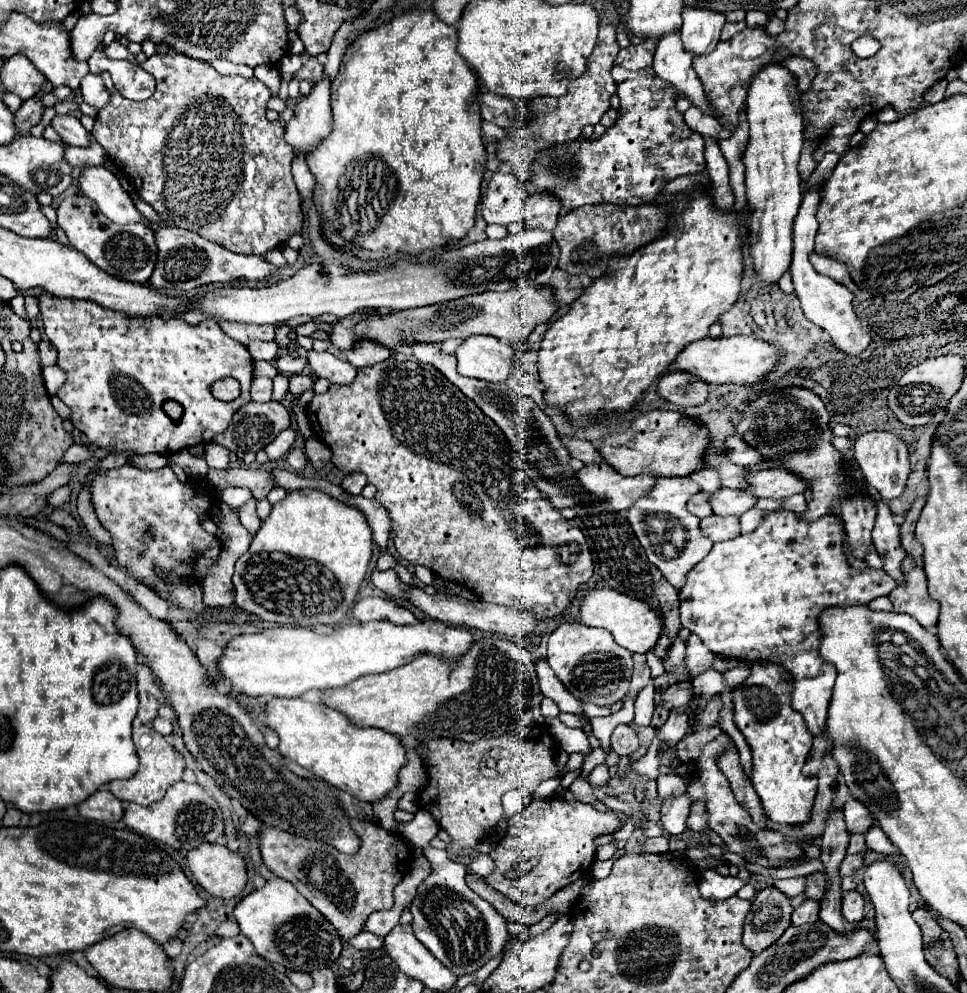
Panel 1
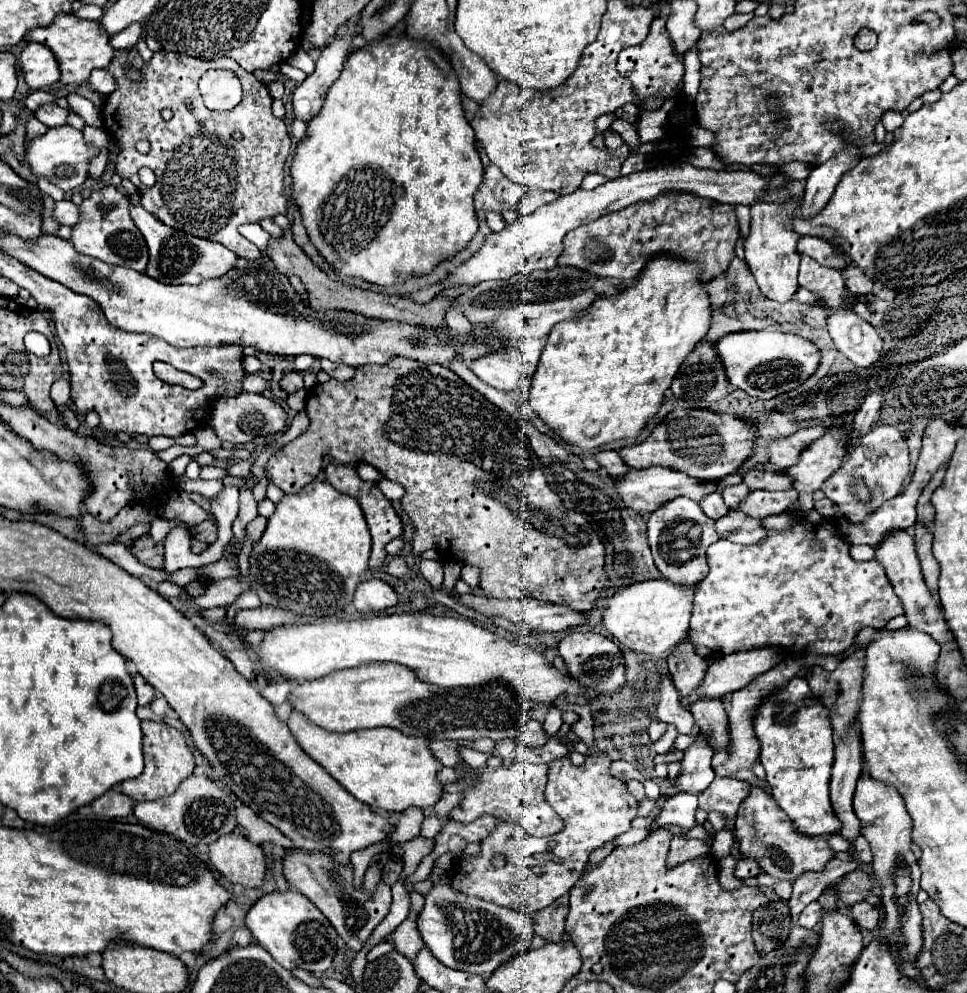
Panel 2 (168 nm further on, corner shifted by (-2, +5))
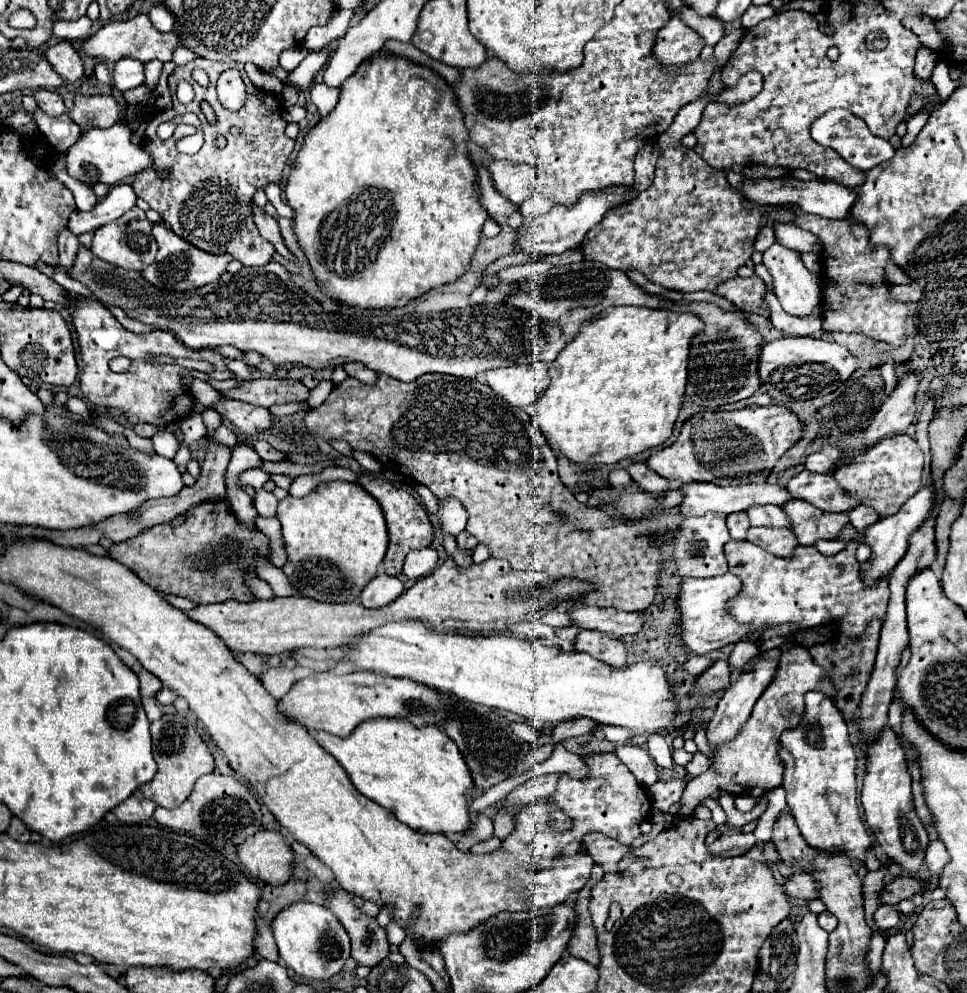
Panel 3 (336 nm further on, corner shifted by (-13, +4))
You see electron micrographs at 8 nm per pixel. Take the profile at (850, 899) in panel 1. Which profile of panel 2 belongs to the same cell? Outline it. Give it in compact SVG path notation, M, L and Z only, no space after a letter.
M856 903L852 905L852 917L856 921L858 927L862 929L874 929L878 925L878 919L880 919L880 911L870 905L870 903Z

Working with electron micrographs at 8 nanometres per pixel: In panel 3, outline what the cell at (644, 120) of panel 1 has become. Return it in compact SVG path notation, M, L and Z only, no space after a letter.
M673 14L667 26L659 30L653 54L665 66L665 70L675 70L695 60L703 46L703 38L693 28L689 28L679 14Z

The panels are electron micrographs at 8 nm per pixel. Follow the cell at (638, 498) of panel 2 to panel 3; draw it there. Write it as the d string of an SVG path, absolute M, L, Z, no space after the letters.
M683 484L681 490L685 490L685 500L681 504L681 514L683 516L701 516L705 512L723 512L723 514L731 514L731 512L741 512L751 508L753 504L775 504L775 506L783 506L789 500L793 500L793 496L789 494L787 488L779 486L779 484L741 484L741 486L717 486L717 484Z

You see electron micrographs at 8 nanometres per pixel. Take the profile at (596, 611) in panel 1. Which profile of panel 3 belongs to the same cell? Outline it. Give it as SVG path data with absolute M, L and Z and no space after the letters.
M731 572L717 578L685 578L679 592L677 610L681 616L681 640L693 654L709 654L723 648L725 644L735 644L741 638L747 638L753 628L737 624L729 616L729 600L741 592L741 578Z

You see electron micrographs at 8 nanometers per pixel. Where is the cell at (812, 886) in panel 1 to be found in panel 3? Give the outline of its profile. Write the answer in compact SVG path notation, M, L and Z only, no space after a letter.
M897 878L889 882L881 894L883 904L899 904L901 900L911 898L913 894L923 894L925 892L925 882L919 878Z

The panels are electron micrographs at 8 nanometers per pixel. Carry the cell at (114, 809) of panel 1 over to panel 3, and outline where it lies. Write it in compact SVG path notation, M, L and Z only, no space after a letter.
M131 794L125 802L113 808L113 814L125 824L143 824L147 822L157 808L157 802L147 800L139 794Z

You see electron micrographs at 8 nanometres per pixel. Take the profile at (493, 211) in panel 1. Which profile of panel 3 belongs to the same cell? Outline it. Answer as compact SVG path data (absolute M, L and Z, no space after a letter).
M493 160L489 166L495 188L513 204L525 202L533 196L533 180L537 170L531 164L513 164L509 160Z

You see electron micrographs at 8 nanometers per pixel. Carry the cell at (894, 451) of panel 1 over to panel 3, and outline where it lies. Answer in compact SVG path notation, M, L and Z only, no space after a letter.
M897 434L881 438L865 454L859 454L853 462L839 466L835 472L835 480L845 490L849 490L851 496L859 498L861 504L875 508L883 518L887 518L897 514L899 508L921 490L923 464L923 452L917 442L907 434Z

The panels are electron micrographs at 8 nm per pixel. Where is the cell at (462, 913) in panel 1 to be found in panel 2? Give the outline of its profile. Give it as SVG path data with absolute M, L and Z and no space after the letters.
M446 883L432 885L432 889L426 893L426 905L420 911L416 923L424 945L436 959L472 963L472 969L480 969L476 959L482 959L482 977L492 975L506 959L526 951L534 935L532 915L524 915L472 895L462 895L462 891Z

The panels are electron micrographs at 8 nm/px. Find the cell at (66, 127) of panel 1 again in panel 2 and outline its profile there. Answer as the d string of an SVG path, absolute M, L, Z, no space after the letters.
M46 103L34 111L34 115L46 125L46 127L64 127L68 125L68 109L56 107L56 103Z

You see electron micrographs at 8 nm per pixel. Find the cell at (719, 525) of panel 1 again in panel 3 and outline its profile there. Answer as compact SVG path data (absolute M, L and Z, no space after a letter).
M749 528L747 540L775 556L785 556L785 558L793 556L795 548L799 546L795 534L787 528Z

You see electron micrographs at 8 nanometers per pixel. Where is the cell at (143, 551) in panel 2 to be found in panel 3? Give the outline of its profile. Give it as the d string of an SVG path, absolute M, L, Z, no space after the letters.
M225 500L199 502L185 516L187 520L179 526L157 524L135 538L113 544L107 556L119 560L161 594L177 594L195 604L255 600L245 584L245 574L255 574L257 558L269 558L269 538L257 528L241 524Z

